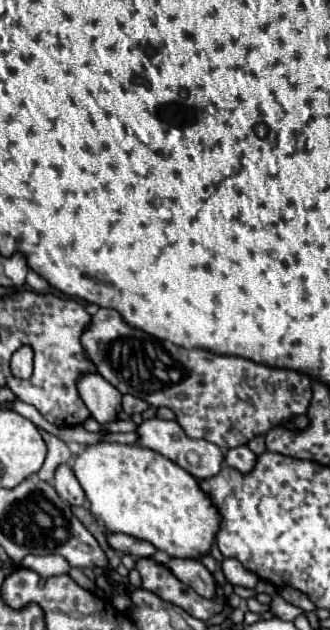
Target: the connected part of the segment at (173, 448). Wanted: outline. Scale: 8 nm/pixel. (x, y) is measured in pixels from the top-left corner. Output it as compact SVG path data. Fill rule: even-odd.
M152 418L152 420L144 420L138 430L138 444L144 446L144 448L150 448L150 450L156 450L160 452L162 456L170 458L172 462L176 462L178 466L182 466L184 470L188 470L188 473L196 478L210 478L214 474L220 472L220 466L222 466L222 460L224 460L224 454L222 450L212 444L212 442L206 442L206 440L192 440L184 434L184 430L174 422L174 420L160 420L160 418Z

